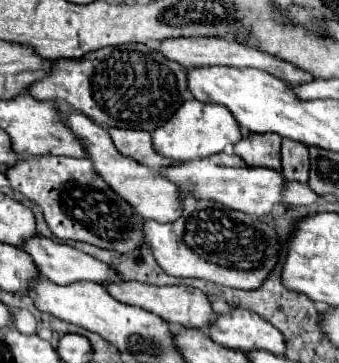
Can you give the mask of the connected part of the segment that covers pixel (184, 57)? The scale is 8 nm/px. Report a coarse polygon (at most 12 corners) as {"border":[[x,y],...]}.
{"border":[[219,37],[163,39],[185,67],[255,67],[285,83],[313,77],[259,49]]}

